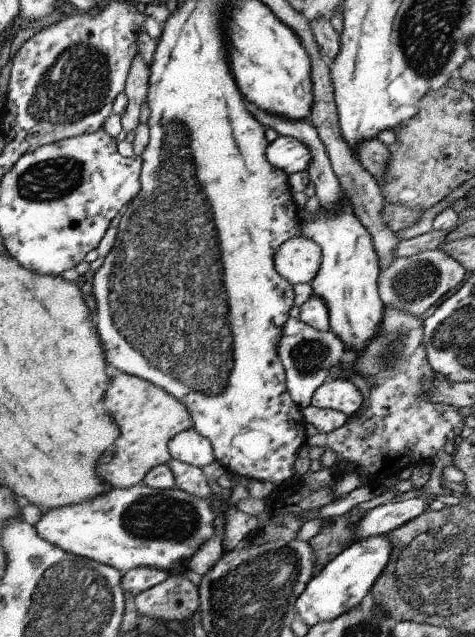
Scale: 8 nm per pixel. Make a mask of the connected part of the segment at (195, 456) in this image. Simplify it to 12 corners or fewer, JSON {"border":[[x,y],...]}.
{"border":[[192,426],[166,444],[171,458],[201,468],[214,460]]}

